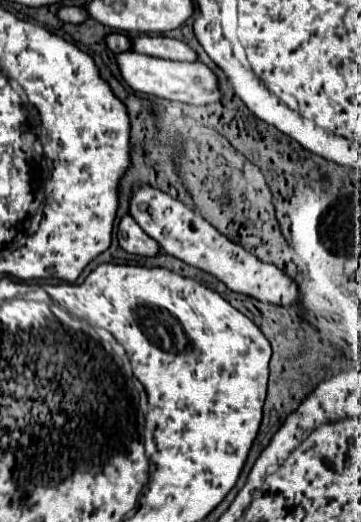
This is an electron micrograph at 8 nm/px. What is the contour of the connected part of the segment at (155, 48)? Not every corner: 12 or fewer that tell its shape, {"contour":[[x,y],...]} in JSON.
{"contour":[[135,36],[139,54],[167,60],[197,60],[181,40],[169,36]]}

